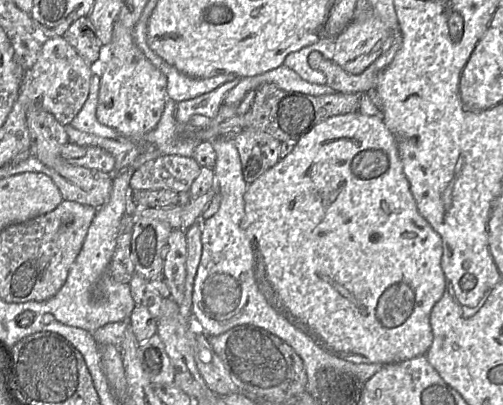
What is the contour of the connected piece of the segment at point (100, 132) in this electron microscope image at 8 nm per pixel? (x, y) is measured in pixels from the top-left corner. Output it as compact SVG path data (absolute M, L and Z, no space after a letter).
M96 74L92 76L88 97L69 126L76 130L94 134L102 138L117 138L118 136L121 136L120 133L109 126L101 124L96 117L100 81L101 75Z

